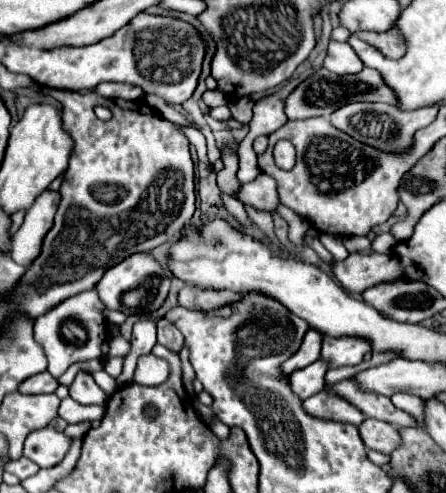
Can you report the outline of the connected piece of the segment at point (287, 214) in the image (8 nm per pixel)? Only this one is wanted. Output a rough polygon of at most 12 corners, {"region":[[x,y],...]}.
{"region":[[282,204],[276,212],[289,222],[289,240],[301,246],[311,224]]}

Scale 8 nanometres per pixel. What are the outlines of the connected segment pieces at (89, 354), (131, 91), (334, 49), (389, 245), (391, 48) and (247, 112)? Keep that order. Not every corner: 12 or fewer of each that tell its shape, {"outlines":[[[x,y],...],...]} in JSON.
{"outlines":[[[95,290],[35,320],[51,374],[101,358],[105,306]],[[105,82],[94,90],[106,98],[140,100],[140,87]],[[329,40],[323,62],[333,74],[357,74],[363,62],[347,42]],[[379,234],[373,240],[373,252],[391,254],[397,240],[391,234]],[[355,32],[387,58],[405,54],[405,38],[389,32]],[[245,98],[231,100],[229,110],[239,124],[253,118],[251,104]]]}

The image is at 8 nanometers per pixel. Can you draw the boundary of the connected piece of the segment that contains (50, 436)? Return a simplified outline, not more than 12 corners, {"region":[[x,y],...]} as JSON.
{"region":[[47,426],[27,436],[23,456],[51,468],[71,438]]}

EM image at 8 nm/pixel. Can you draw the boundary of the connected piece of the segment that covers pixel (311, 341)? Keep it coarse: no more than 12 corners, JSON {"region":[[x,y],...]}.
{"region":[[313,328],[283,364],[289,376],[321,358],[321,332]]}

